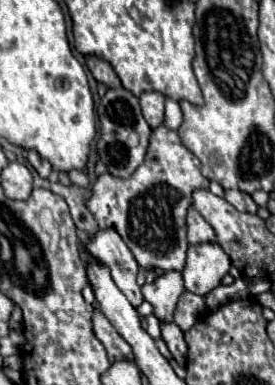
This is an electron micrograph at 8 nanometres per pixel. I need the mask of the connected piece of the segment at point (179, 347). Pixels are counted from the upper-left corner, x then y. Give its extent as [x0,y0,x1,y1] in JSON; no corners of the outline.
[161,323,189,367]

